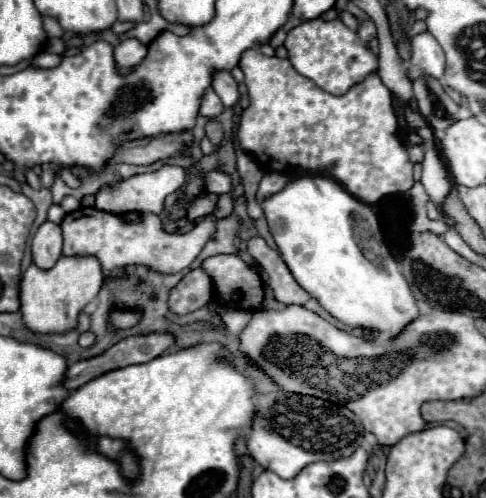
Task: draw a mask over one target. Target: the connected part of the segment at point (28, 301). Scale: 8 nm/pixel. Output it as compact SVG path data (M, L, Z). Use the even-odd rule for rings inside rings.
M60 256L58 262L42 270L36 264L22 276L20 284L20 302L22 302L22 316L30 330L34 332L64 332L76 326L76 318L86 308L102 286L102 266L96 256Z

